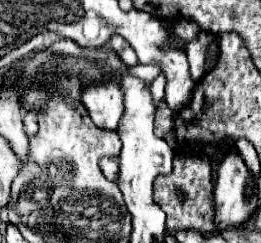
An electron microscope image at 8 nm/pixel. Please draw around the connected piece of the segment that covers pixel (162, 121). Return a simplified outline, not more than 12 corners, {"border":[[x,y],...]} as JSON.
{"border":[[160,102],[154,122],[156,136],[172,130],[174,112]]}

